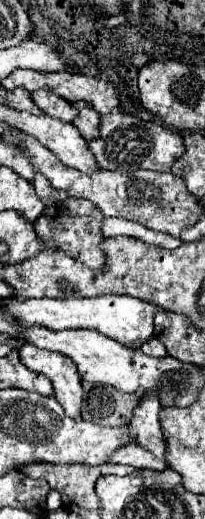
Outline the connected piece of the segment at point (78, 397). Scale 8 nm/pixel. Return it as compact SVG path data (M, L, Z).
M23 344L19 356L27 368L45 374L53 382L53 394L57 402L63 406L65 414L77 418L81 414L83 402L83 386L75 362L67 356L59 356L57 352L47 352L41 348L33 348L33 344Z

